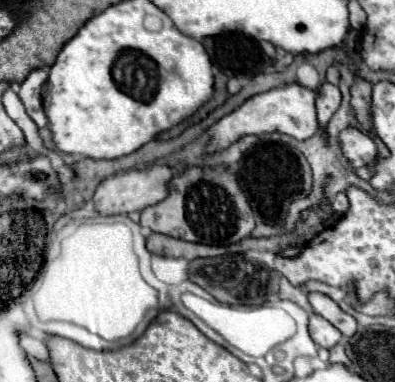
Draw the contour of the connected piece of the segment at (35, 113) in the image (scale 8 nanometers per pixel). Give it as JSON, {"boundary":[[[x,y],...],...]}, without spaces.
{"boundary":[[[35,69],[19,85],[19,99],[25,105],[27,115],[37,123],[37,127],[45,127],[49,123],[47,115],[43,111],[43,103],[41,103],[41,87],[43,87],[45,81],[47,81],[47,71]]]}

